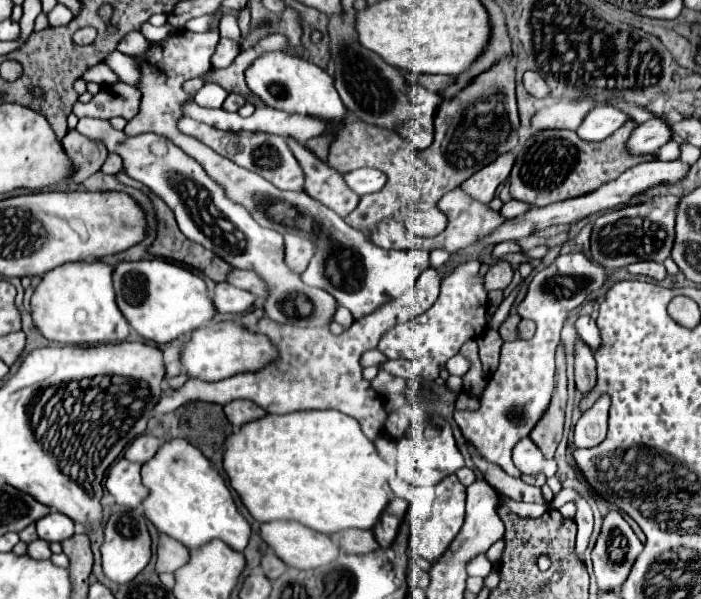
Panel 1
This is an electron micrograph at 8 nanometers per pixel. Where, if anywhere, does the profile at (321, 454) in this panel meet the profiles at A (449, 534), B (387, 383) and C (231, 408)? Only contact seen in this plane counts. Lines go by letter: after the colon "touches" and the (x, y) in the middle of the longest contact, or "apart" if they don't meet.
A: touches (432, 505)
B: apart
C: touches (248, 421)

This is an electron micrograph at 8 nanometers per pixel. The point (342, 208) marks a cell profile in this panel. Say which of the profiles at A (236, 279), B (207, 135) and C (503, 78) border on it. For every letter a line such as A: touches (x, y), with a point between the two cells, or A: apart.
A: apart
B: touches (296, 160)
C: touches (334, 168)

